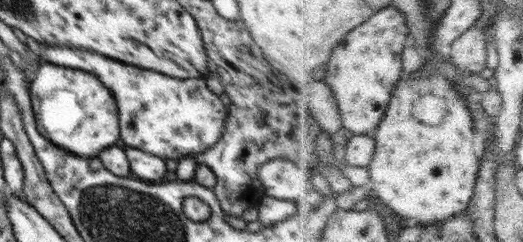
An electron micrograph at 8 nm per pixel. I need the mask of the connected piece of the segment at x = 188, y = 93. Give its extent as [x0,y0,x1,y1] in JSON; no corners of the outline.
[43,46,229,162]

